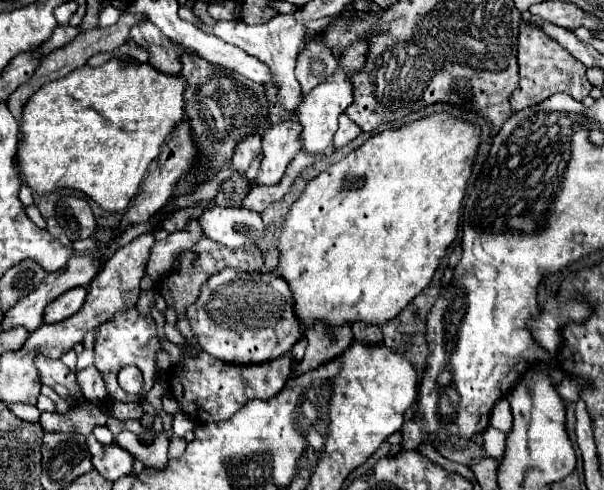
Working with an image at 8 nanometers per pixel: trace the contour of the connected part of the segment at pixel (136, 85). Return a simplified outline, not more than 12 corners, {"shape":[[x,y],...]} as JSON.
{"shape":[[116,57],[26,101],[38,195],[124,213],[184,117],[182,77]]}

